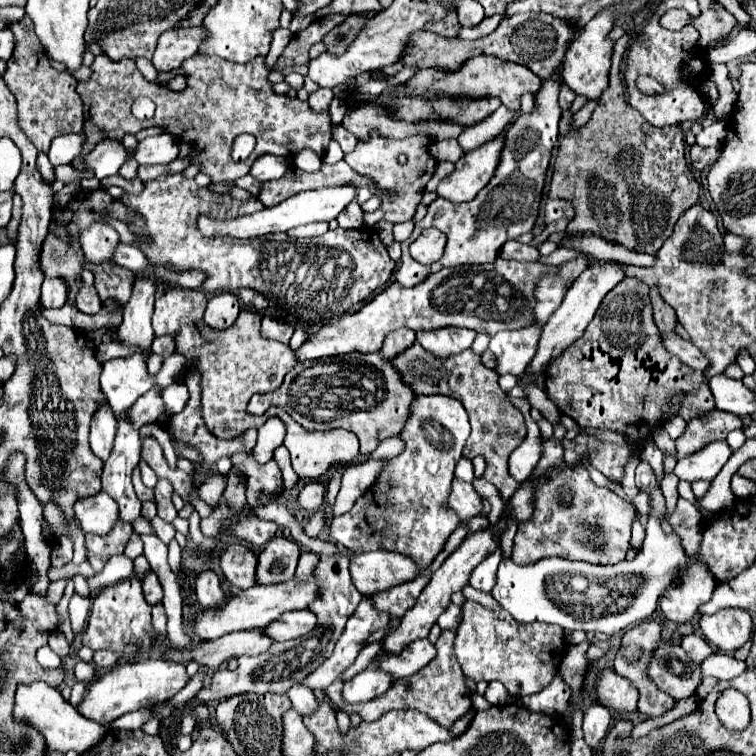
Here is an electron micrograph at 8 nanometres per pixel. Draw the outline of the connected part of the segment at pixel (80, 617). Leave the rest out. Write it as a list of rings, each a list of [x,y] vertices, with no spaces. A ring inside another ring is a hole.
[[[73,595],[71,601],[69,601],[69,615],[71,615],[71,625],[73,625],[73,633],[79,635],[81,629],[83,629],[83,623],[87,619],[87,613],[89,613],[89,607],[91,607],[91,599],[89,597],[83,597],[83,595]]]

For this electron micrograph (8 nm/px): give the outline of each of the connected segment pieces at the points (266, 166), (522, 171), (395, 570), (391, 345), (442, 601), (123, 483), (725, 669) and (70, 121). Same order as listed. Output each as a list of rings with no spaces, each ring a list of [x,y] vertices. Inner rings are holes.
[[[261,155],[253,167],[251,167],[251,175],[257,181],[271,181],[271,179],[281,179],[285,175],[289,167],[289,159],[287,157],[275,157],[275,155]]]
[[[559,71],[553,73],[553,77],[543,79],[541,91],[537,91],[535,97],[535,109],[529,115],[519,115],[517,121],[513,121],[505,131],[505,147],[501,151],[501,163],[497,165],[497,171],[493,173],[493,179],[485,189],[479,191],[479,195],[473,201],[455,205],[445,199],[435,199],[429,205],[427,217],[415,223],[413,235],[401,243],[403,257],[401,265],[395,273],[395,279],[401,285],[415,285],[421,283],[429,273],[441,271],[443,267],[457,267],[457,265],[475,265],[475,263],[489,263],[497,259],[499,249],[505,241],[515,239],[523,233],[529,233],[535,225],[535,219],[539,215],[539,203],[541,203],[541,189],[545,185],[545,173],[551,159],[551,149],[557,141],[557,125],[561,117],[561,109],[557,105],[559,89],[563,81]],[[435,227],[441,233],[447,235],[447,245],[443,257],[433,265],[421,265],[409,255],[409,245],[421,235],[423,229]]]
[[[371,551],[353,555],[349,563],[353,585],[361,595],[373,595],[415,579],[417,567],[401,553]]]
[[[409,329],[391,331],[391,333],[385,337],[381,355],[383,355],[385,359],[393,359],[395,355],[399,355],[399,353],[405,351],[407,347],[411,347],[413,341],[415,341],[415,331],[409,331]]]
[[[485,529],[485,531],[479,531],[479,533],[475,533],[475,535],[465,537],[465,541],[463,541],[463,543],[443,561],[443,565],[431,575],[431,579],[429,579],[429,583],[425,585],[425,589],[421,591],[417,603],[403,615],[401,625],[399,625],[393,633],[389,633],[389,635],[385,637],[383,647],[381,647],[381,655],[397,655],[397,653],[401,653],[403,647],[409,645],[411,641],[425,639],[425,637],[429,635],[431,627],[435,625],[437,617],[445,611],[451,593],[461,591],[461,589],[467,585],[471,571],[473,571],[485,557],[489,557],[489,555],[495,551],[495,547],[497,547],[497,541],[495,541],[495,535],[493,535],[491,529]]]
[[[125,409],[125,411],[121,411],[121,415],[119,415],[117,437],[115,437],[115,443],[113,443],[113,449],[111,449],[109,459],[105,461],[101,481],[103,481],[103,489],[105,489],[107,494],[118,504],[120,518],[130,524],[135,517],[141,515],[142,509],[142,502],[137,498],[137,495],[135,495],[133,485],[131,485],[131,471],[133,471],[133,467],[139,463],[139,459],[141,459],[139,453],[141,453],[141,437],[139,437],[139,431],[129,423],[127,409]]]
[[[713,653],[701,663],[703,675],[705,677],[715,677],[715,679],[733,679],[739,677],[747,667],[743,661],[737,661],[731,655],[725,653]]]
[[[29,17],[13,21],[9,23],[9,27],[15,35],[15,51],[13,57],[7,61],[7,73],[3,79],[17,99],[21,129],[41,153],[47,153],[51,141],[57,135],[71,131],[81,133],[83,129],[83,103],[76,92],[77,80],[69,73],[55,71],[49,65],[49,61],[45,59],[45,51],[41,51],[41,43],[37,43],[37,35]]]

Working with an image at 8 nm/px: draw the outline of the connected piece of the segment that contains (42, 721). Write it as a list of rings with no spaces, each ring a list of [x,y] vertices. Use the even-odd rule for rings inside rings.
[[[43,681],[17,687],[13,715],[19,721],[29,721],[37,731],[43,733],[43,737],[47,739],[47,747],[61,751],[61,753],[77,751],[77,755],[83,755],[85,751],[89,751],[89,747],[95,747],[107,733],[107,729],[103,725],[93,723],[91,719],[85,719],[83,715],[79,715],[77,709],[73,705],[69,705],[57,689],[49,687]]]

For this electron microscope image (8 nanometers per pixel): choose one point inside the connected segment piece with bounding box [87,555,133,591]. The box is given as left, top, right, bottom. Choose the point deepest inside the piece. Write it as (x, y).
(120, 567)

